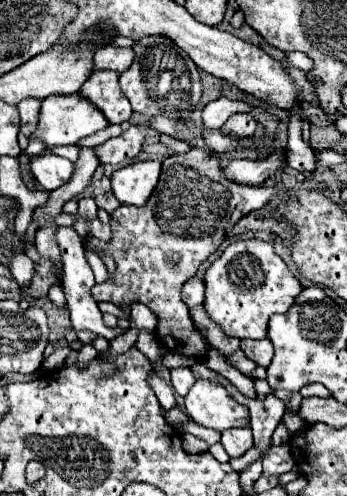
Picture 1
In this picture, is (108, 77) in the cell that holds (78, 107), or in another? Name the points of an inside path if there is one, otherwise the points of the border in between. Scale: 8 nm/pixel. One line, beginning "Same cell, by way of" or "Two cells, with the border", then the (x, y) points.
Two cells, with the border (78, 93), (80, 98), (85, 98), (89, 103), (96, 106), (104, 115), (104, 118), (108, 120), (109, 124)

